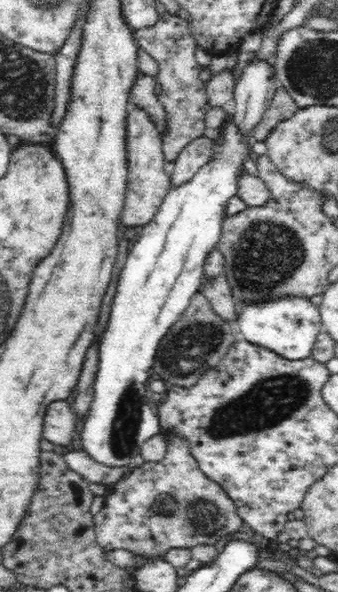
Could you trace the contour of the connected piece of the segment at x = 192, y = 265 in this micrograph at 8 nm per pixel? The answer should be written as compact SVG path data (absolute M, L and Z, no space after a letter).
M233 117L225 118L211 137L212 154L209 161L201 165L187 183L179 187L173 186L167 192L153 219L139 228L139 234L130 245L124 268L119 274L117 292L99 343L98 370L93 384L94 398L89 415L85 415L85 427L81 431L81 451L109 467L126 468L131 459L140 453L143 443L160 434L158 415L149 407L147 398L149 369L155 363L164 335L179 321L189 307L191 298L201 291L204 282L203 265L220 241L228 201L238 195L238 183L245 173L243 163L255 155L249 144L251 138L246 138Z

